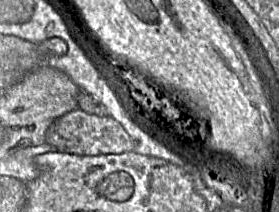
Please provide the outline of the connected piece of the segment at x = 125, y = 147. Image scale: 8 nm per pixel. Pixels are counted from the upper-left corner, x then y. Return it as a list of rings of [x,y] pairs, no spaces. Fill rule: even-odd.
[[[80,108],[56,119],[46,131],[45,142],[55,146],[58,151],[76,155],[95,156],[133,151],[133,142],[119,122],[111,116],[99,117]]]

